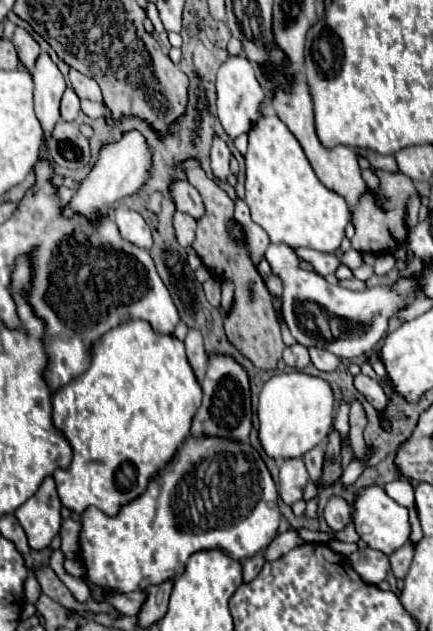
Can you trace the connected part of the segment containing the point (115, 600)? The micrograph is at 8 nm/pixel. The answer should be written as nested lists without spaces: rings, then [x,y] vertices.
[[[105,591],[103,593],[103,599],[111,605],[111,607],[115,607],[117,611],[121,611],[121,613],[125,613],[125,615],[137,615],[139,613],[139,607],[141,607],[141,603],[143,603],[143,599],[145,599],[145,595],[143,593],[139,593],[139,591],[133,591],[133,593],[117,593],[117,591]]]

